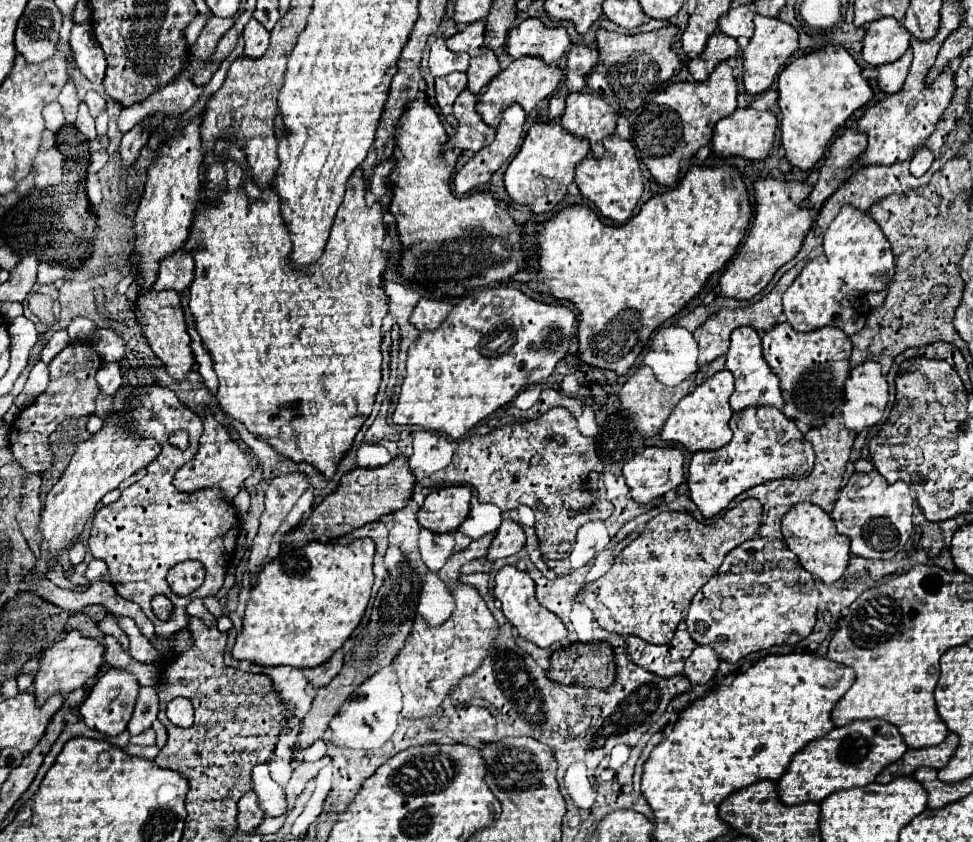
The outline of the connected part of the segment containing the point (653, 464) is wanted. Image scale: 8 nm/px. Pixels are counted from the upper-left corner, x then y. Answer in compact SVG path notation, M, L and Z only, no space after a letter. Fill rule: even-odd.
M646 447L622 469L630 495L636 503L648 503L676 489L684 477L684 457L674 447Z

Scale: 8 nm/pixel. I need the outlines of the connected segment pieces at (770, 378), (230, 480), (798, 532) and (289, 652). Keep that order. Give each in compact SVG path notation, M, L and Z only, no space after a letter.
M750 327L734 329L730 349L726 353L726 369L736 379L734 393L730 395L732 411L742 411L742 409L746 409L750 405L774 405L774 407L782 409L782 395L780 395L778 377L772 373L772 369L764 361L760 335L754 329L750 329Z
M212 413L206 415L203 426L204 430L202 437L200 437L198 453L176 471L172 485L178 491L186 491L186 493L218 485L218 487L222 487L226 501L232 501L236 497L236 493L242 489L242 483L254 473L254 469L252 469L250 461L246 459L246 455L240 451L240 447L230 439L228 431L212 417Z
M808 501L794 505L782 517L782 535L784 535L788 549L798 557L800 565L808 573L812 573L812 577L824 581L826 585L832 585L834 581L838 581L842 577L844 569L848 567L850 539L836 531L830 515L826 515L818 505L812 505Z
M358 539L346 547L312 541L306 547L284 547L280 553L284 555L266 563L258 575L232 657L264 667L318 667L344 645L364 617L374 583L374 541Z

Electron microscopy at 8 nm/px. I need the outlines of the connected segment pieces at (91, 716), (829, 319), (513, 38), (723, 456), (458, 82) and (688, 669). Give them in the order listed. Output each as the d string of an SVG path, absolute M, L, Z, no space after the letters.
M108 669L96 681L96 685L90 689L86 701L80 705L80 715L84 717L84 723L90 729L96 729L96 731L110 735L110 737L120 735L132 717L134 703L138 697L138 689L140 689L140 685L132 673L126 673L124 669Z
M820 255L806 263L802 273L784 293L782 305L784 305L786 321L796 331L812 331L826 325L834 325L834 327L840 327L846 335L858 333L864 327L870 311L870 305L862 293L854 293L852 289L848 289L848 285L842 279L830 273L826 255Z
M524 19L518 27L512 27L506 39L506 53L512 59L532 55L542 61L556 63L566 49L570 39L564 27L544 27L540 19Z
M768 407L768 421L756 429L756 433L744 433L736 425L736 413L730 419L730 429L734 437L728 445L716 451L704 451L694 455L688 469L688 489L690 499L696 503L704 519L712 519L742 491L762 485L772 479L802 479L808 477L814 465L814 451L810 441L798 431L796 423L784 417L778 409Z
M452 73L448 77L436 77L436 101L438 107L442 109L446 121L456 127L454 115L452 115L452 105L456 101L456 97L466 89L468 77L466 73Z
M698 645L686 659L684 675L690 679L690 683L706 685L716 675L718 665L720 665L720 655L712 647Z

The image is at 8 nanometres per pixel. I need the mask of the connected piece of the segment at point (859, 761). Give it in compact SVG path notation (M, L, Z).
M882 719L854 721L844 727L834 727L828 735L810 741L792 757L790 767L776 783L776 791L780 793L780 801L784 805L798 805L806 801L820 803L840 789L864 787L872 783L876 775L886 765L898 761L906 749L908 747L898 729Z

